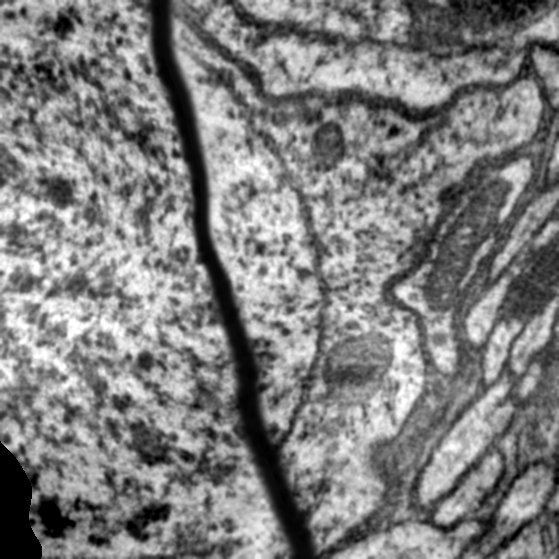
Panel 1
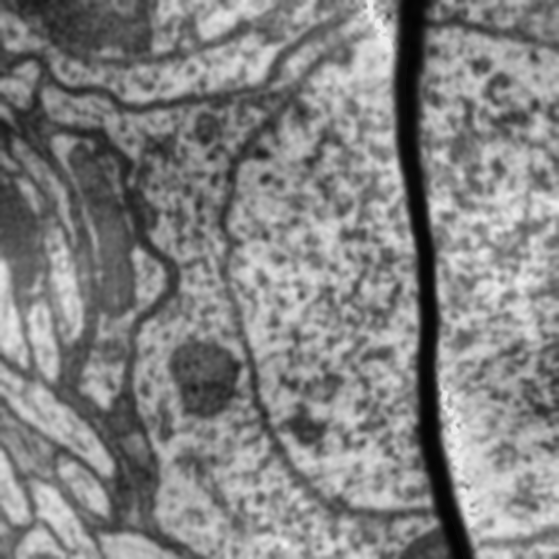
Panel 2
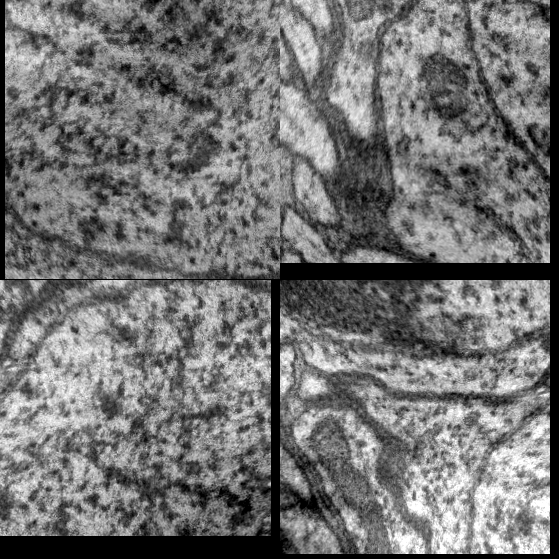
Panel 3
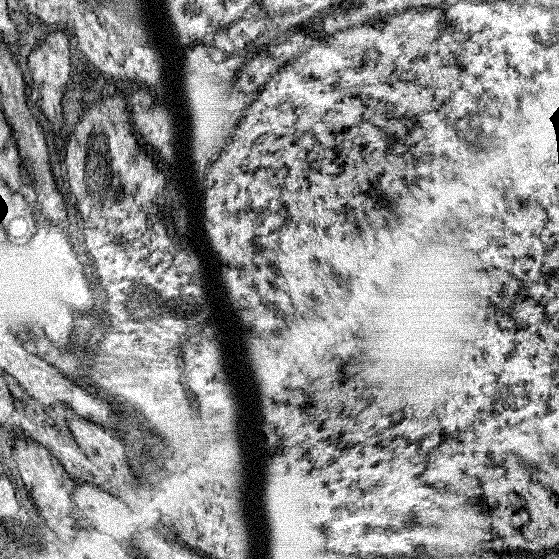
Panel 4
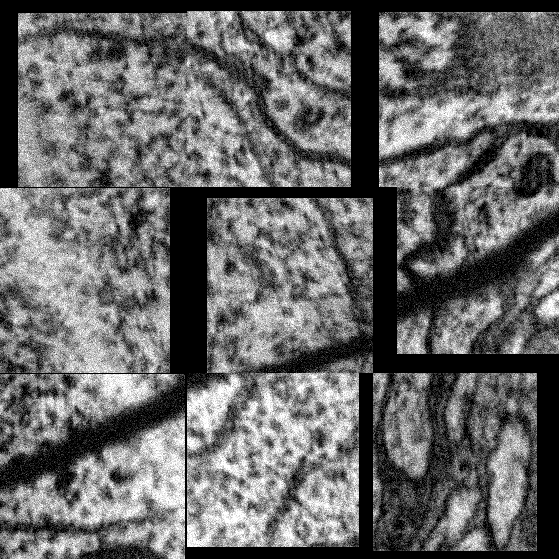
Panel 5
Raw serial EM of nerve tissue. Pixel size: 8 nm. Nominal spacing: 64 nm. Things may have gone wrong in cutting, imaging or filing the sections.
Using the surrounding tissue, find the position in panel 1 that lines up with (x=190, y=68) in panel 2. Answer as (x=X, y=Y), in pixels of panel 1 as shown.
(x=347, y=61)

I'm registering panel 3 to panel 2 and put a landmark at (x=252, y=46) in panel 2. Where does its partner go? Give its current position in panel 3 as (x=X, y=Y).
(x=530, y=353)

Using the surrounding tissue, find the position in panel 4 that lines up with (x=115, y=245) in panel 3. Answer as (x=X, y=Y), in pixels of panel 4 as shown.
(x=335, y=542)

